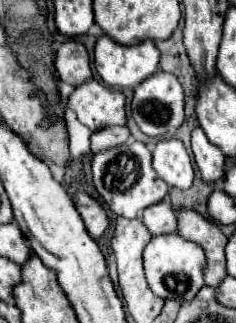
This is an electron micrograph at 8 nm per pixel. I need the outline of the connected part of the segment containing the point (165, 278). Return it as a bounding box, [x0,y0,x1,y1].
[143,233,205,301]

